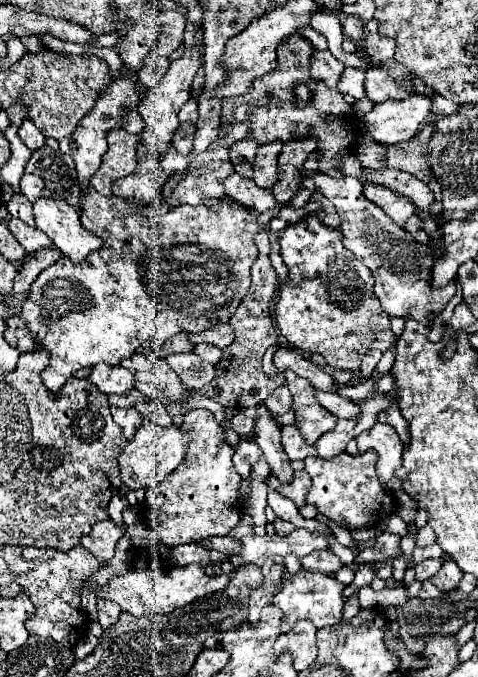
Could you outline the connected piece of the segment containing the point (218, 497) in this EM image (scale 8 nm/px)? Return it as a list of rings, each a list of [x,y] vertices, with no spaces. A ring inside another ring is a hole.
[[[192,410],[184,416],[182,428],[190,428],[192,434],[186,460],[162,484],[146,490],[146,502],[152,508],[150,526],[170,548],[184,542],[202,544],[212,536],[226,536],[242,518],[242,476],[232,468],[232,446],[226,444],[220,424],[208,410]]]

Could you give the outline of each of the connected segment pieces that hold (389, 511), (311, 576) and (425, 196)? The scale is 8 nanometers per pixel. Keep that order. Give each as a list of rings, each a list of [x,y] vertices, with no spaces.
[[[366,450],[364,454],[358,454],[358,456],[342,452],[342,456],[336,456],[330,462],[318,460],[318,458],[306,458],[304,464],[306,464],[306,472],[312,478],[312,488],[306,494],[306,504],[316,506],[318,514],[336,522],[340,528],[358,530],[370,522],[376,522],[394,514],[396,502],[394,502],[394,496],[386,492],[378,482],[374,452]]]
[[[300,570],[296,574],[284,572],[282,576],[282,590],[274,596],[274,606],[278,606],[284,612],[282,618],[282,632],[288,632],[296,620],[310,620],[314,622],[316,628],[326,628],[334,626],[342,620],[342,606],[344,606],[344,596],[342,590],[346,586],[338,582],[336,578],[322,574],[322,572],[310,572],[310,570]]]
[[[364,170],[364,178],[370,178],[374,184],[384,184],[392,190],[396,190],[398,194],[402,194],[404,198],[412,200],[412,204],[418,210],[430,210],[430,206],[434,204],[434,196],[432,190],[418,180],[416,176],[408,174],[408,172],[400,172],[400,170]]]

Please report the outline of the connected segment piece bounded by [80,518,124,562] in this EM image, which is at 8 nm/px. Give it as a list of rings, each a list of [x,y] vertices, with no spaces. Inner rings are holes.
[[[104,520],[104,522],[98,522],[92,526],[90,534],[84,534],[80,544],[86,546],[96,558],[98,562],[106,562],[114,556],[114,548],[118,544],[118,540],[124,536],[124,528],[116,526],[114,522]]]

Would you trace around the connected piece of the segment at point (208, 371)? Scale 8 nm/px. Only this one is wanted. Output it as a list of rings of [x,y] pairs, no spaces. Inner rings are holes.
[[[194,352],[166,356],[166,362],[180,376],[180,380],[184,384],[188,384],[190,388],[200,390],[214,378],[214,366],[210,362],[206,362],[206,360],[202,360]]]

